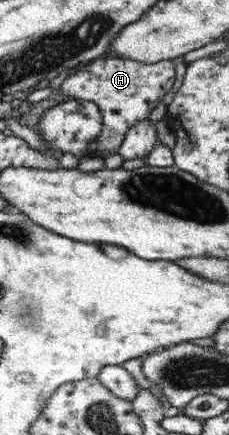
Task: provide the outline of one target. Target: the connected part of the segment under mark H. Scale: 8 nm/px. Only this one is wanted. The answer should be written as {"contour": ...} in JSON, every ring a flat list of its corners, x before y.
{"contour":[[96,58,85,69,65,77,55,94,33,103,33,108,18,118,19,123,36,131,34,127,38,124,39,116,42,116,46,109,61,102,61,95,67,95,69,99,92,101,99,108,102,126,100,134,87,146,87,155,97,157,102,154,102,151,116,151,123,142,125,132,136,121,147,119,150,111,171,89,175,73,173,66,171,60,159,60,155,63,144,64,123,58]]}

